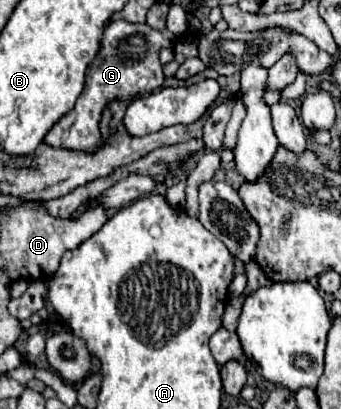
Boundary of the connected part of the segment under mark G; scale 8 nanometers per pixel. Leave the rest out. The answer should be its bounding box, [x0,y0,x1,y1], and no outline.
[44,21,174,153]

